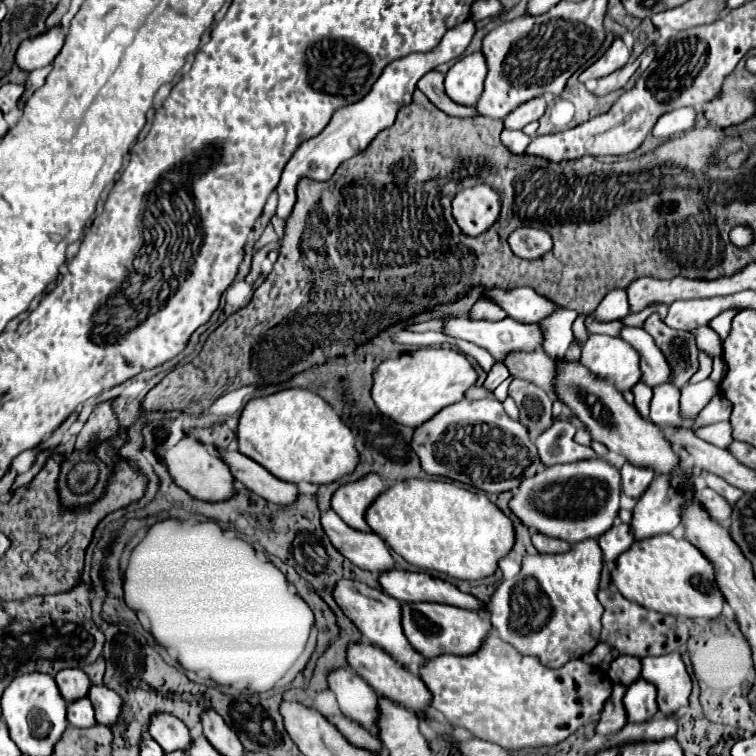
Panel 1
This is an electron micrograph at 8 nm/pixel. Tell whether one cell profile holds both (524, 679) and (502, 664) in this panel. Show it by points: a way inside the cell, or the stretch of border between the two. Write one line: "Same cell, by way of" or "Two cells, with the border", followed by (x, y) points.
Same cell, by way of (511, 676)

